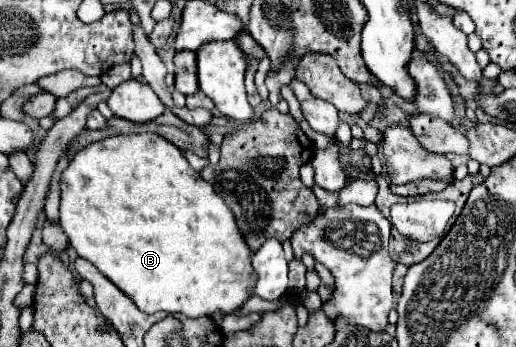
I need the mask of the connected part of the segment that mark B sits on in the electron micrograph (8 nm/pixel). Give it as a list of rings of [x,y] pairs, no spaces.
[[[145,132],[145,134],[119,134],[113,138],[105,138],[101,142],[93,142],[79,150],[75,158],[69,162],[61,176],[61,228],[69,236],[71,246],[77,250],[77,254],[91,264],[99,268],[101,274],[105,274],[119,290],[123,290],[141,312],[155,314],[155,312],[167,312],[167,314],[185,314],[189,318],[197,316],[227,316],[237,312],[249,298],[249,288],[253,288],[253,266],[251,266],[251,250],[245,244],[241,230],[237,228],[235,216],[229,210],[229,206],[221,200],[221,196],[213,190],[209,182],[201,178],[199,172],[195,172],[181,150],[177,150],[171,142],[165,138]]]

